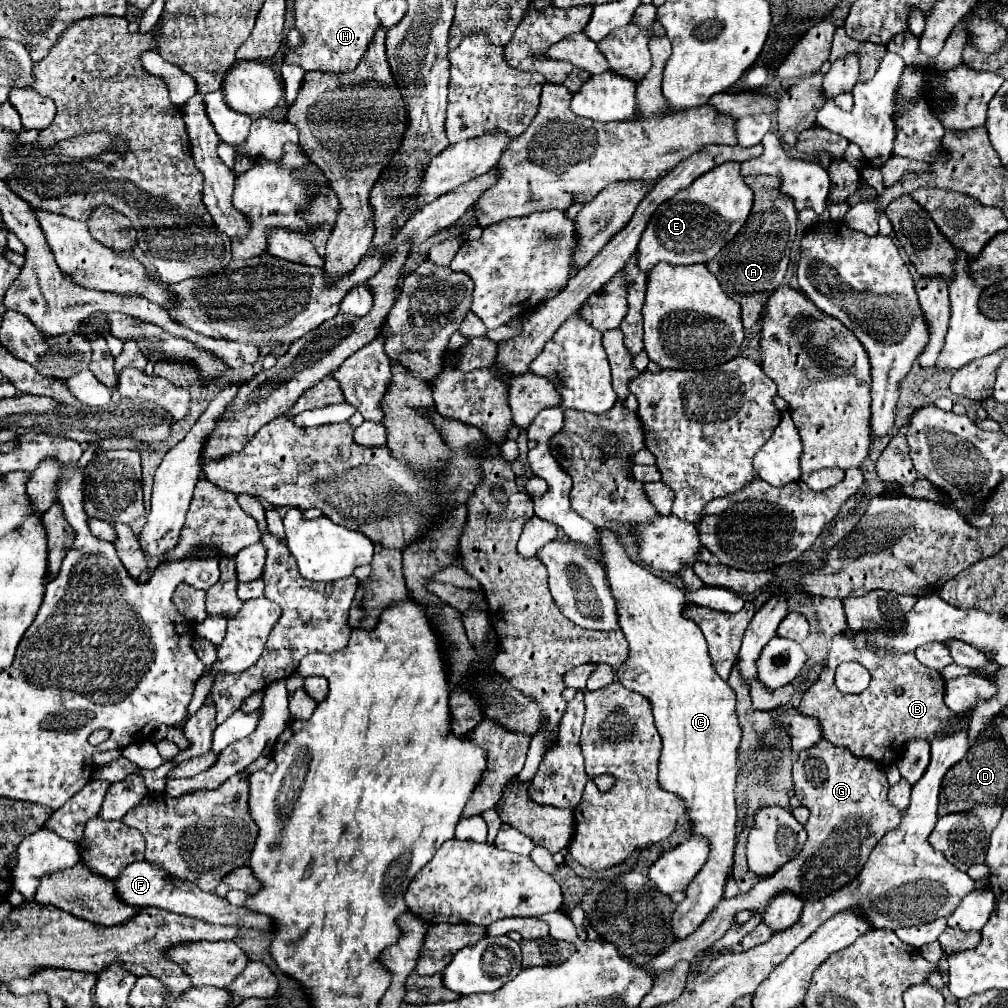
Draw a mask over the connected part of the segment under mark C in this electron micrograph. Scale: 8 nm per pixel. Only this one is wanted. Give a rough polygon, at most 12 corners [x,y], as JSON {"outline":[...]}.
{"outline":[[600,532],[658,784],[710,854],[676,940],[722,900],[736,846],[736,694],[684,592]]}

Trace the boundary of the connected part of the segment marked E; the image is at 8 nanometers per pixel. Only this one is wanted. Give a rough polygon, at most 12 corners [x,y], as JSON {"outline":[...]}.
{"outline":[[740,164],[658,206],[638,268],[710,262],[750,214]]}

